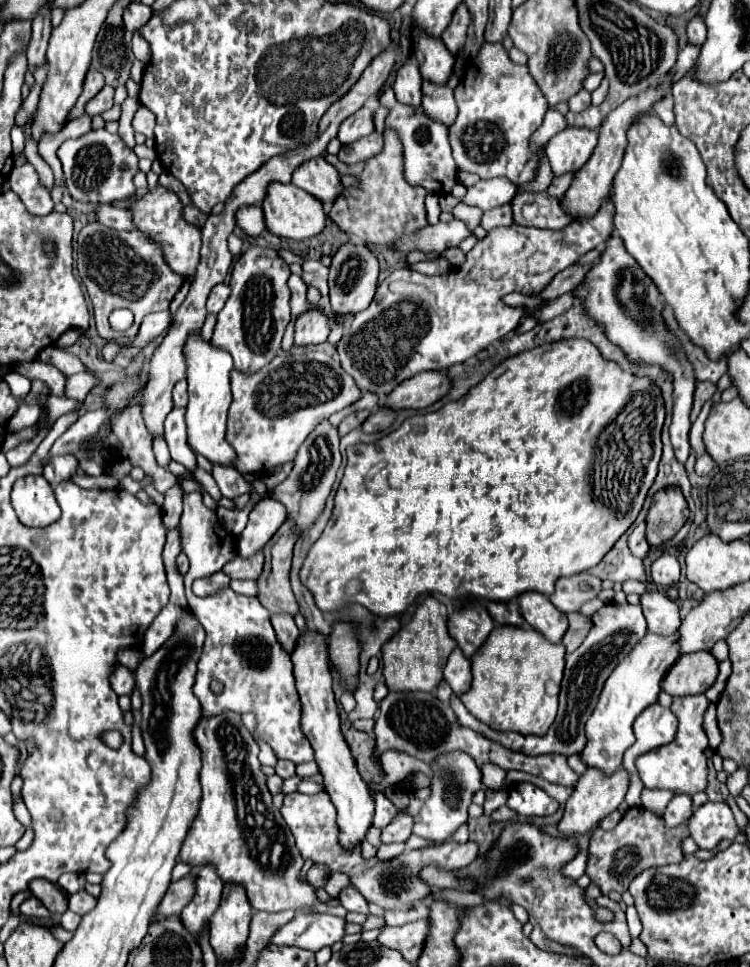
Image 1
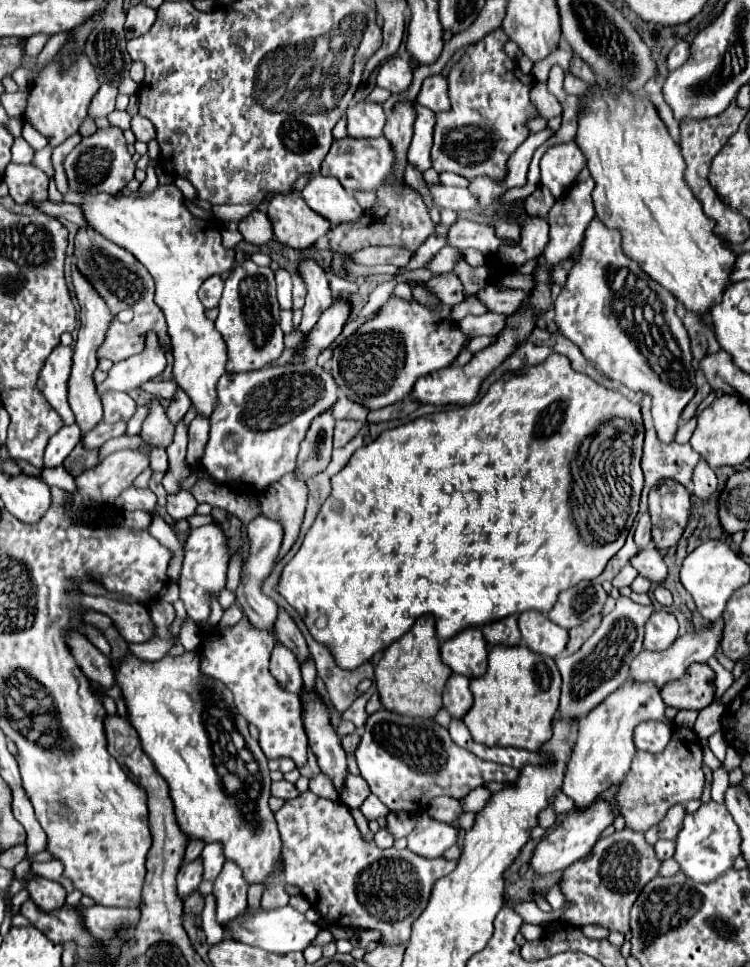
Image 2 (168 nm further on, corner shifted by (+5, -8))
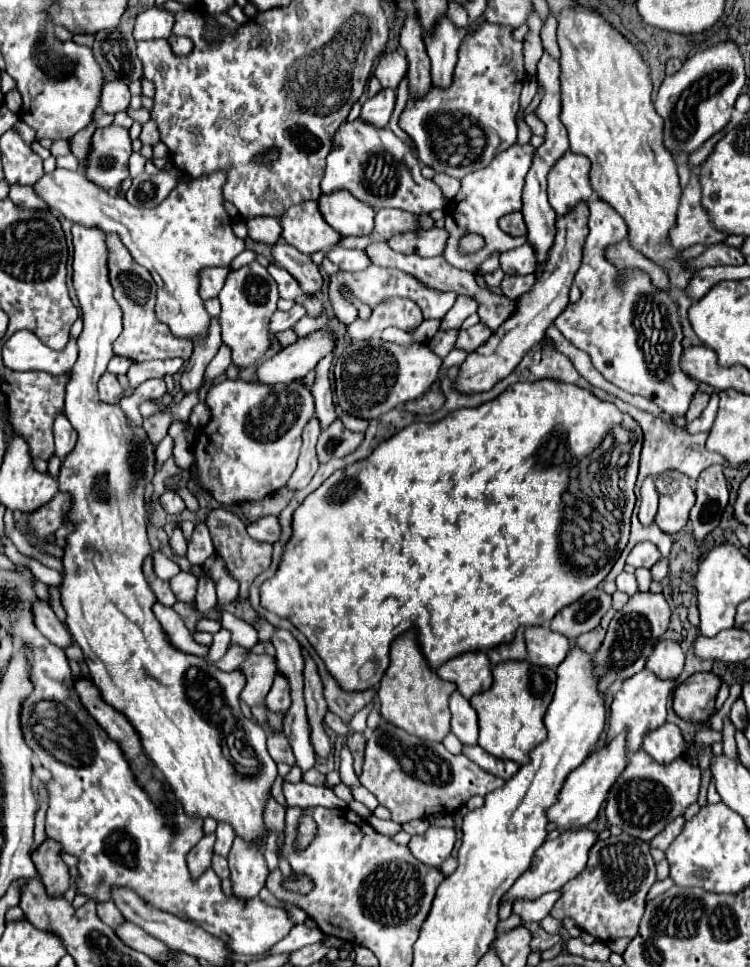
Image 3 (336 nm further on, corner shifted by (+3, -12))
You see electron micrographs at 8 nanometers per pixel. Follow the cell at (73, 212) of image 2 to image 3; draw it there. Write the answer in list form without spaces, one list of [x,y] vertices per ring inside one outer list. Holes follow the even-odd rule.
[[[10,185],[8,197],[14,203],[18,203],[20,207],[34,207],[34,209],[46,207],[46,203],[42,203],[42,199],[38,199],[38,195],[34,195],[34,189],[26,187],[26,185]]]

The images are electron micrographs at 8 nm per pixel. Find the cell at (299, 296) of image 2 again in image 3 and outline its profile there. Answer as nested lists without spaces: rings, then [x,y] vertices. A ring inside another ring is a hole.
[[[296,303],[290,311],[276,311],[272,317],[270,317],[270,333],[271,336],[275,336],[274,333],[280,333],[280,331],[286,331],[286,329],[290,329],[298,319],[302,319],[306,315],[306,309],[300,305],[300,303]]]

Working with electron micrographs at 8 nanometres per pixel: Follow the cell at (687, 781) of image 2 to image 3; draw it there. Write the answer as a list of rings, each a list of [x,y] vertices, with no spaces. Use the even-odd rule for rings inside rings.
[[[638,751],[628,757],[628,765],[616,779],[614,787],[608,791],[606,799],[606,819],[610,825],[618,825],[624,833],[650,841],[656,837],[670,821],[684,815],[686,807],[696,803],[700,789],[700,769],[690,765],[686,757],[674,763],[660,765],[646,751]]]

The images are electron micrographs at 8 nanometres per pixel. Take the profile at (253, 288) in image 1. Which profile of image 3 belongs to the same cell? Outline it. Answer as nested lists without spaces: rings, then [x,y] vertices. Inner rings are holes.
[[[256,261],[248,263],[246,267],[228,273],[218,299],[222,303],[222,313],[220,313],[222,341],[232,349],[232,363],[238,367],[252,365],[256,359],[260,359],[266,353],[270,345],[268,319],[276,311],[276,301],[278,301],[278,289],[274,279],[270,279],[266,267],[258,265]]]

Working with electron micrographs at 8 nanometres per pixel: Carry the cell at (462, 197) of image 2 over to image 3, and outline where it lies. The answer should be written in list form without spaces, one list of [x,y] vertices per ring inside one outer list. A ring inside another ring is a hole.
[[[356,119],[342,123],[334,135],[326,175],[322,179],[322,193],[346,189],[356,199],[372,205],[376,211],[384,207],[396,207],[422,215],[444,209],[446,203],[440,187],[434,181],[422,177],[420,169],[422,167],[414,149],[398,139],[388,127],[374,127],[372,123]]]

